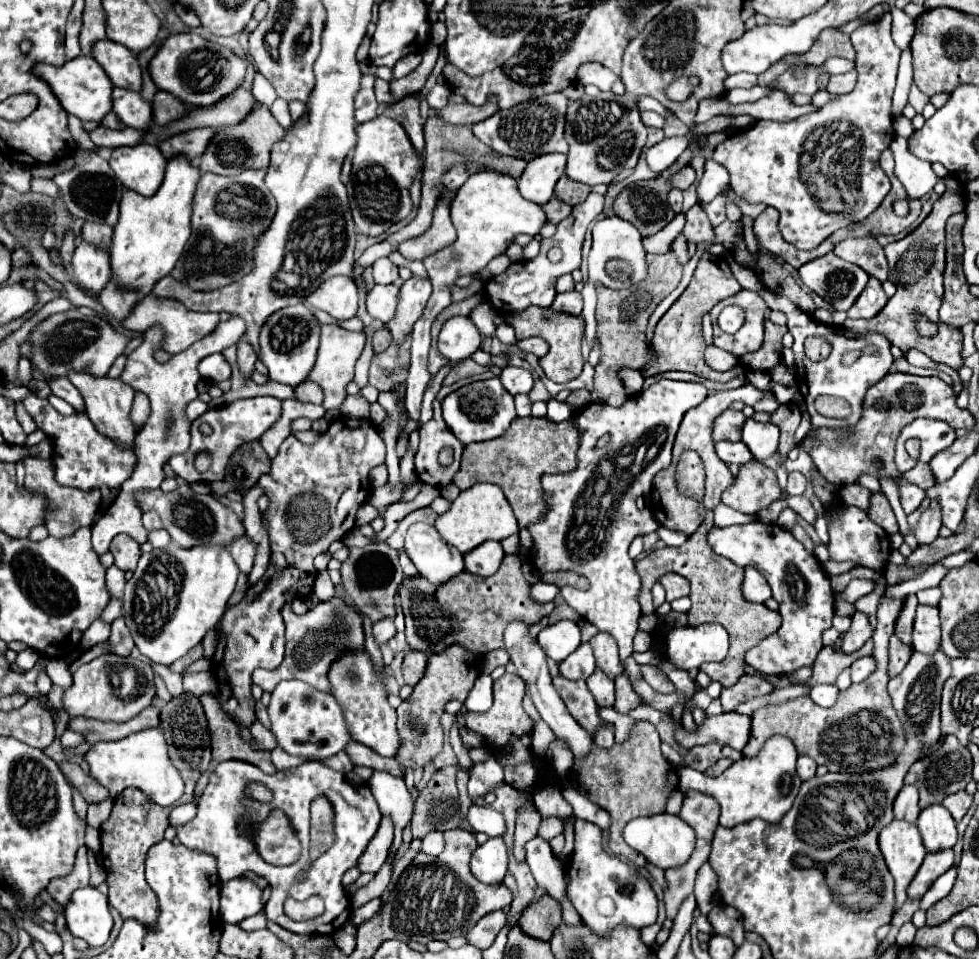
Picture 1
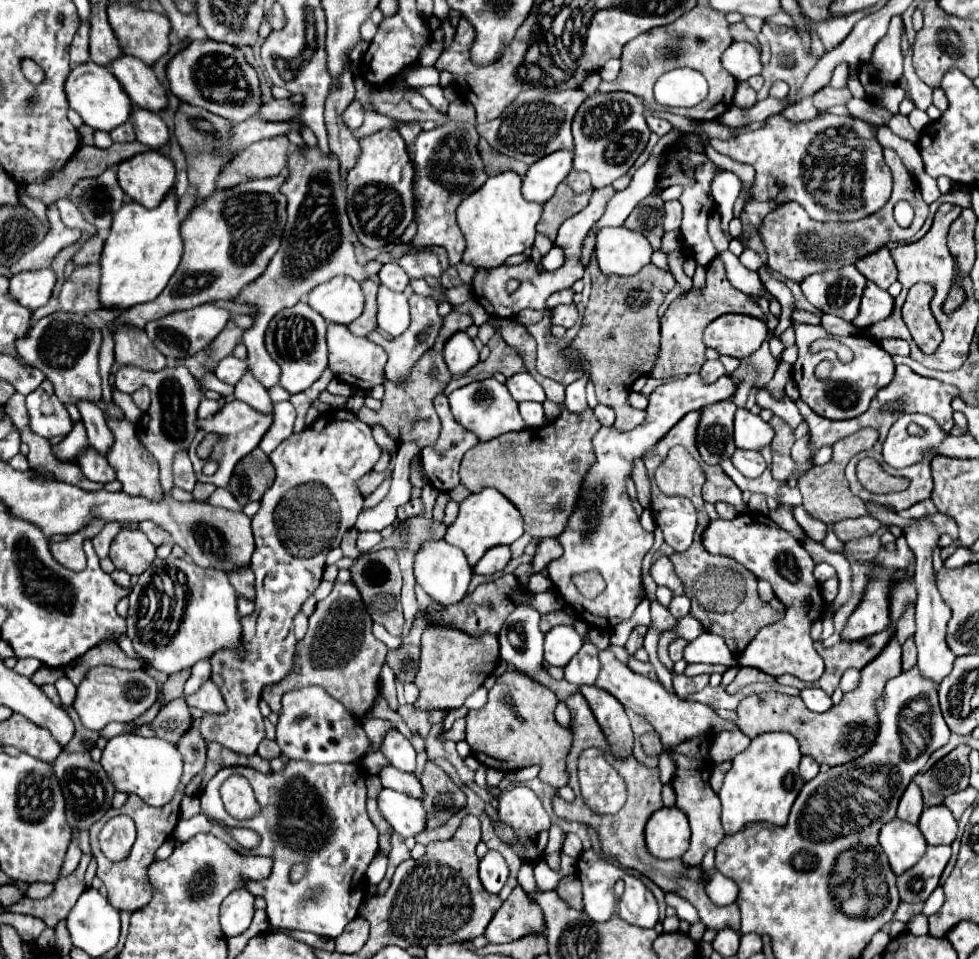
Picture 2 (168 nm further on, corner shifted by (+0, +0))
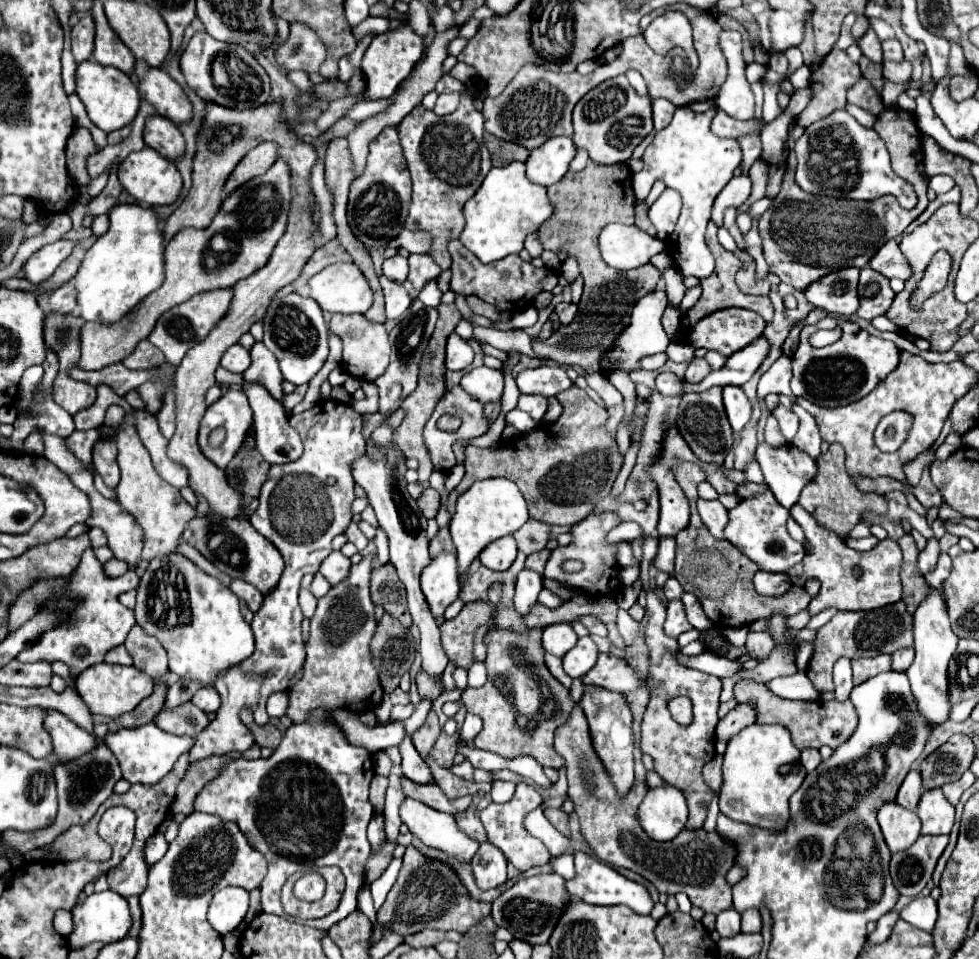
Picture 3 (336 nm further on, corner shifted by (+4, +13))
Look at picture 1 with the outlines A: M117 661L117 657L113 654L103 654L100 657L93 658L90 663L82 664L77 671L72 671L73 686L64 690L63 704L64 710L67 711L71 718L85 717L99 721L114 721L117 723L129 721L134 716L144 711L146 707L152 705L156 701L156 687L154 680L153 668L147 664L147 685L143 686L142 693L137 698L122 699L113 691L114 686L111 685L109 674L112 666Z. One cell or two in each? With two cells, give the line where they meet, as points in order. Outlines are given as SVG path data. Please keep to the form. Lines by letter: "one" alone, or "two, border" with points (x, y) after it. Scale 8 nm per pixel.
A: one

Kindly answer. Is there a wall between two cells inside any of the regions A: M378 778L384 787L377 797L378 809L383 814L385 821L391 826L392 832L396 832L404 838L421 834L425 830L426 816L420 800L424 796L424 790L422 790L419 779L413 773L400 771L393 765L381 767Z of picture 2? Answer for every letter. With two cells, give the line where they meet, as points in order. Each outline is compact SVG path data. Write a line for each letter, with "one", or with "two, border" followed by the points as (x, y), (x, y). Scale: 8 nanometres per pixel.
A: two, border (384, 788), (389, 787), (405, 792), (419, 799)

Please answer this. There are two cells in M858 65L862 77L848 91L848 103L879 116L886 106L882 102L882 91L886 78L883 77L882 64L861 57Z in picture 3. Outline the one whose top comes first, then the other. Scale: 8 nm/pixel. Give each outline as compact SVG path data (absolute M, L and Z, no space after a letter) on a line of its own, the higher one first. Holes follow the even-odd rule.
M861 57L858 65L860 67L862 77L871 83L874 90L877 91L879 99L882 99L883 86L886 78L883 77L882 64L871 62L867 57Z
M863 77L849 89L848 103L866 110L866 112L873 114L874 117L879 116L886 108L882 99L878 98L877 91Z

